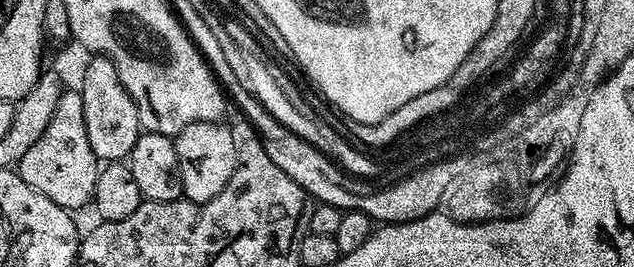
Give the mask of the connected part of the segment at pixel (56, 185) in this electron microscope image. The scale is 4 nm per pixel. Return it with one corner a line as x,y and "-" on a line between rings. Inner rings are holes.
64,91
60,103
56,103
56,111
52,111
52,123
44,127
44,135
18,160
16,171
28,187
40,191
40,195
48,195
61,209
82,211
94,200
99,168
98,156
88,144
81,92

